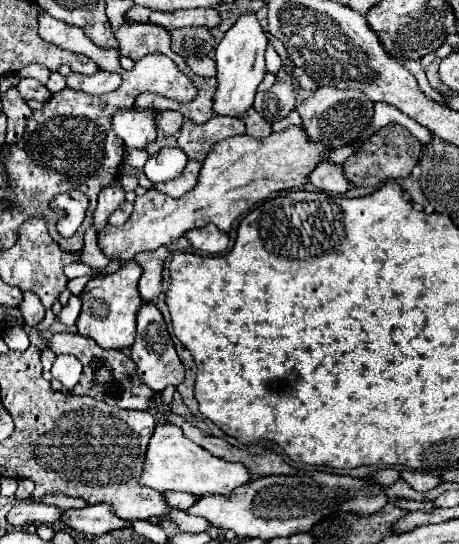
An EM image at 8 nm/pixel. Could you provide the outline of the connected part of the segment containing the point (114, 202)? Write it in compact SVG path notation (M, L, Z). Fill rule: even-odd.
M119 181L113 187L103 189L103 193L99 195L99 205L93 213L93 227L95 231L103 231L103 227L107 227L107 219L109 215L119 209L119 205L125 201L125 191L119 187Z

